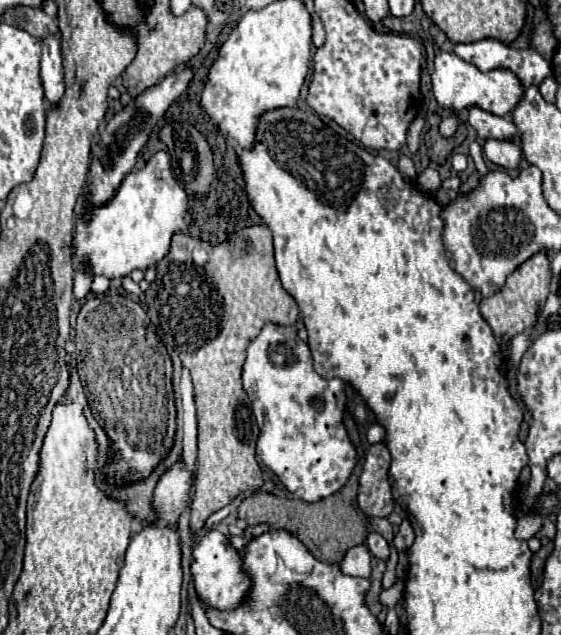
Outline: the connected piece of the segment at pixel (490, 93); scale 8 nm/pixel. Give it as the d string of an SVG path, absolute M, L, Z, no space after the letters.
M440 51L434 61L434 75L432 75L432 87L434 87L434 97L440 103L440 107L448 111L464 111L470 105L478 105L484 111L490 111L494 115L508 115L522 99L524 87L520 79L510 71L510 69L494 69L482 73L478 67L472 63L462 61L458 55L450 51Z

